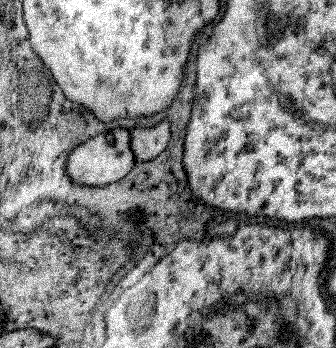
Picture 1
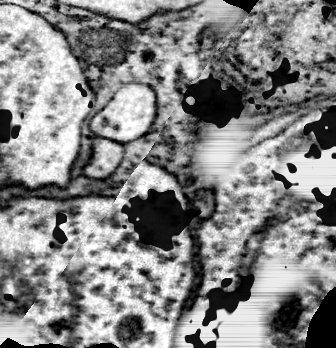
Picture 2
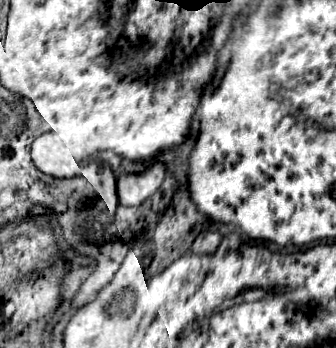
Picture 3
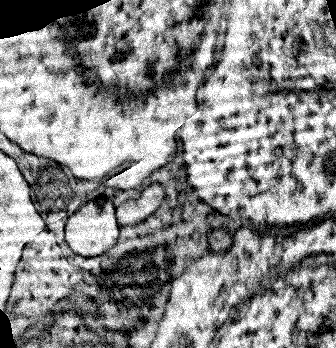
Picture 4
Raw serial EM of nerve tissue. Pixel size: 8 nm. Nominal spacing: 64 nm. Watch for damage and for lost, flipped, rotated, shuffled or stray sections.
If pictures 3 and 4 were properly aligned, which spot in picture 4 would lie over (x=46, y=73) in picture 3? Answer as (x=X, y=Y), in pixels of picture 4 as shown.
(x=38, y=90)

